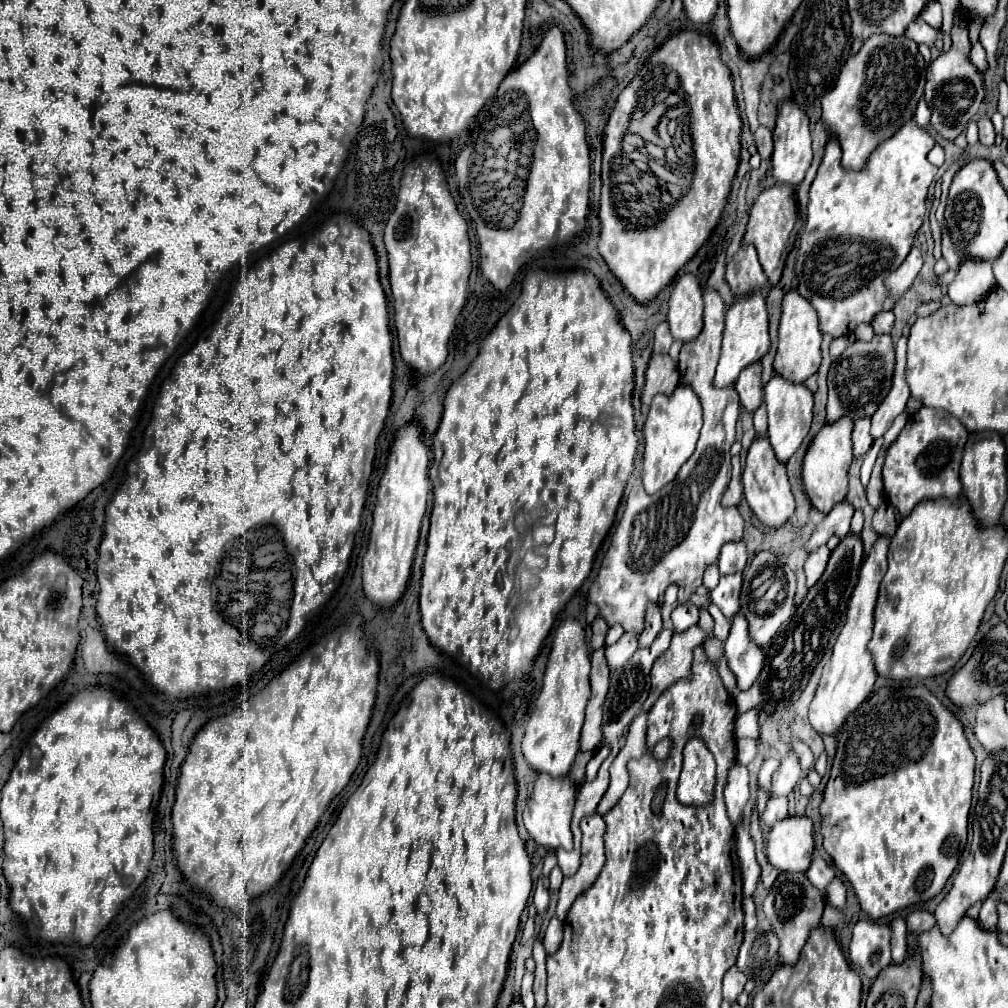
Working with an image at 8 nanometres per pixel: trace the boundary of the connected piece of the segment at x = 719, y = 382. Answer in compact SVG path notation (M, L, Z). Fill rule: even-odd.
M753 292L741 300L737 300L727 310L723 348L721 348L721 358L717 364L717 374L715 374L713 386L715 388L733 386L737 382L739 372L745 366L759 362L767 354L769 346L771 346L771 340L769 340L769 318L767 318L767 308L765 308L765 298L763 298L763 292Z

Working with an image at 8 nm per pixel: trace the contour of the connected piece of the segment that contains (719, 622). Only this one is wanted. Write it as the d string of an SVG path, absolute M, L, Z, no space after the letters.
M711 604L709 606L709 612L711 612L711 616L713 616L713 620L715 620L715 626L713 626L713 634L719 638L719 640L725 640L727 638L727 634L729 634L729 620L725 620L725 616L723 616L723 612L715 606L715 604Z

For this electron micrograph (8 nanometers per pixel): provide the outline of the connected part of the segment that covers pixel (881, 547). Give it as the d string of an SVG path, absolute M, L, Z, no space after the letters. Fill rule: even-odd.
M879 536L871 554L865 558L865 562L861 566L859 582L849 600L847 622L837 638L829 664L825 664L825 668L823 668L819 690L815 692L815 698L809 708L809 722L819 734L835 736L841 730L847 716L853 710L857 710L873 692L877 672L875 672L871 654L867 650L867 642L871 640L871 632L873 632L873 610L875 610L875 602L877 602L877 590L879 590L881 578L887 572L887 548L889 548L889 538Z

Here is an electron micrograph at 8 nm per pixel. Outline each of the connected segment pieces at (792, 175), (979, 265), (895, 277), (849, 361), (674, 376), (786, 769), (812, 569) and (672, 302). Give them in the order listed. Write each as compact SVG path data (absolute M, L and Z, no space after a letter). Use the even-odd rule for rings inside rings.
M791 100L781 104L773 134L775 134L775 152L773 152L773 158L771 158L771 164L773 164L771 174L779 184L799 186L801 180L805 178L805 172L809 170L811 158L813 158L809 120L807 120L805 112L801 112L801 108L797 108L797 104L793 104Z
M967 258L965 264L957 270L955 280L949 284L949 298L959 306L975 304L995 290L995 286L997 282L993 280L991 264Z
M913 246L911 252L909 252L909 256L905 258L905 262L903 262L893 274L889 274L889 278L887 278L887 284L889 284L889 290L891 290L891 292L889 292L887 300L883 303L882 309L884 311L891 311L891 308L895 306L895 302L899 300L899 296L901 296L907 288L911 288L911 284L913 284L913 280L917 278L921 266L923 266L921 250L919 250L917 246Z
M889 334L873 336L871 342L855 340L829 370L829 402L827 402L827 422L833 424L841 416L867 418L879 408L883 398L891 388L891 378L895 370L895 348Z
M655 354L649 360L647 382L645 382L645 388L643 388L641 402L645 406L649 406L655 394L669 396L677 386L679 386L679 368L677 368L677 362L673 362L669 354Z
M791 748L779 762L779 768L777 772L773 774L773 796L781 796L781 794L789 794L799 778L801 778L803 770L801 770L801 764L799 764L799 756L797 752Z
M823 544L821 548L817 548L815 552L809 554L807 562L805 562L805 574L807 574L807 586L811 588L813 584L817 584L817 580L823 576L827 562L829 562L831 550L827 548L827 544Z
M681 274L669 298L667 322L675 340L691 342L703 328L703 290L693 274Z

